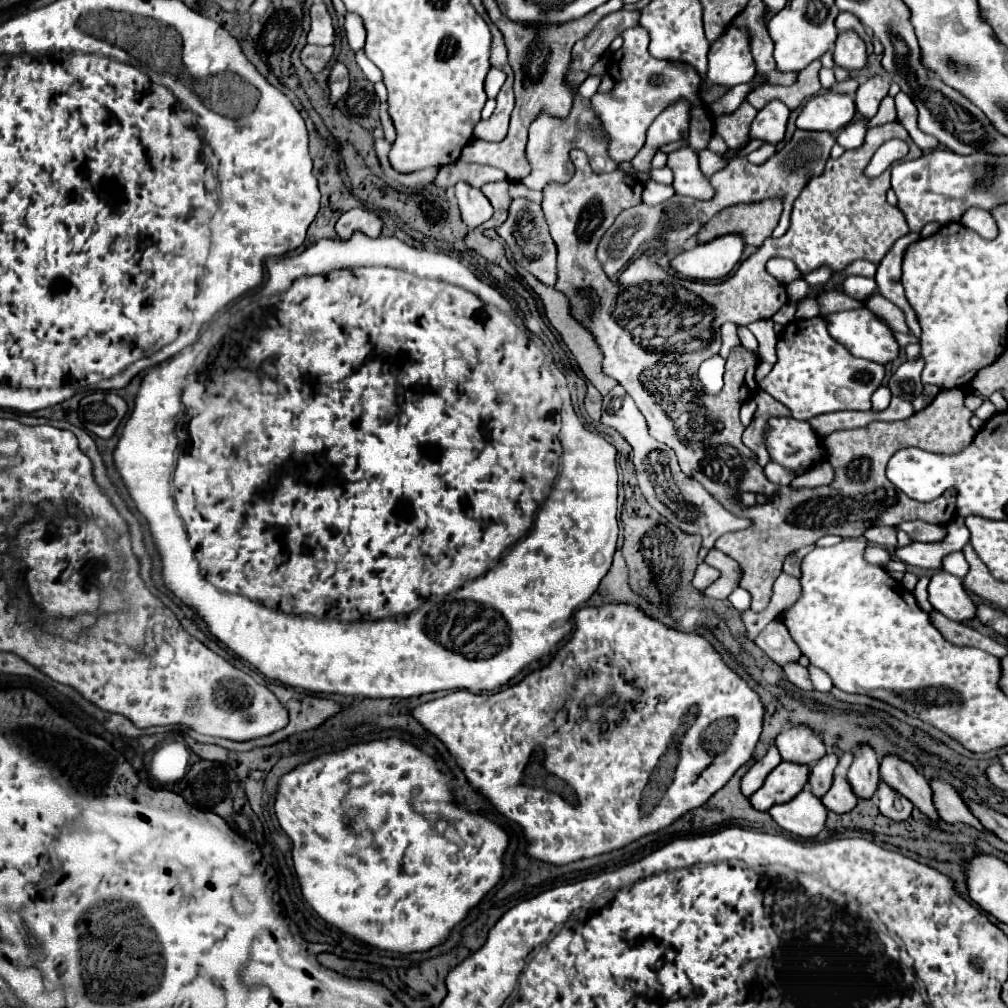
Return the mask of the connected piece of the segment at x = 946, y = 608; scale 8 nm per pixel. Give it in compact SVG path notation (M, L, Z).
M945 570L935 572L931 576L927 592L929 592L931 606L937 612L945 614L947 618L957 620L957 622L967 622L975 616L975 604L965 592L961 578Z

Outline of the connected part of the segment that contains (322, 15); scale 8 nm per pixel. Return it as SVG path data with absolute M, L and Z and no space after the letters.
M315 2L311 6L311 30L309 30L307 42L317 44L317 46L329 46L335 42L333 20L323 2Z

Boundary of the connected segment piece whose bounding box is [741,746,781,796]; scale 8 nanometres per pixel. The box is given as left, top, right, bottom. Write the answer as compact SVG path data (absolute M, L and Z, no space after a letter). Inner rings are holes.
M771 746L771 748L767 750L767 754L765 754L761 760L757 760L757 762L749 768L749 772L743 776L743 780L741 780L741 792L743 792L745 796L751 796L753 792L757 792L757 790L763 786L767 774L769 774L779 762L781 762L779 750L777 750L777 746Z

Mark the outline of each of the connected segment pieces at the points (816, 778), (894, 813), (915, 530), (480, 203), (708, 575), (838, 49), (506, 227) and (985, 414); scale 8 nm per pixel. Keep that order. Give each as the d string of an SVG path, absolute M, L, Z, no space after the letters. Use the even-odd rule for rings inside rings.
M825 754L821 760L817 760L817 764L811 766L811 774L809 774L809 788L813 790L813 794L817 794L819 798L825 796L825 792L831 788L833 782L833 770L837 766L837 756Z
M883 780L879 782L877 800L879 800L881 814L891 818L891 820L907 820L911 816L913 804L903 794L899 794L893 788L889 788L889 784L885 784Z
M903 522L901 526L895 526L895 528L901 528L905 530L913 540L917 542L937 542L937 540L943 540L945 534L947 534L947 528L945 526L939 526L939 524L929 524L929 522Z
M458 182L455 185L455 196L459 200L461 218L469 228L477 228L493 216L493 206L481 190L467 183Z
M701 562L701 564L697 566L695 578L693 578L693 586L695 586L697 590L705 590L705 588L707 588L711 582L715 582L719 576L721 576L719 570L715 570L715 568L707 566L705 562Z
M849 30L849 32L841 32L837 42L835 42L835 64L847 68L847 70L859 70L865 66L867 62L867 46L865 40Z
M513 200L509 206L509 216L507 220L497 228L499 236L511 246L513 258L523 266L533 272L543 284L555 284L557 282L557 248L555 242L549 234L549 228L543 218L541 204L529 202L529 200Z
M988 399L984 400L981 406L974 412L983 422L991 419L996 413L997 410L995 406Z

